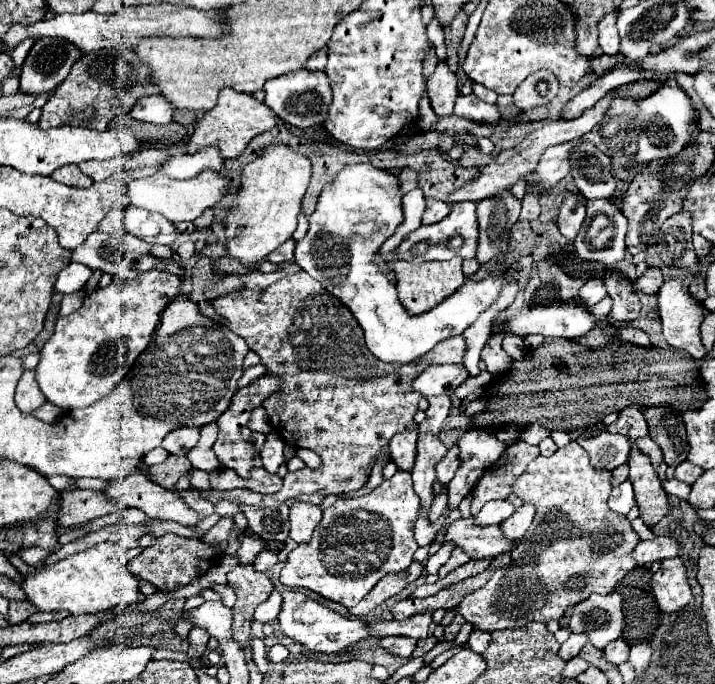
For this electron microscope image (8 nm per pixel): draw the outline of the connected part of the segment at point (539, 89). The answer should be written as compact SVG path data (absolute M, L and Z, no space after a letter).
M536 71L514 91L514 105L518 109L530 109L532 105L550 103L558 93L558 79L550 71Z

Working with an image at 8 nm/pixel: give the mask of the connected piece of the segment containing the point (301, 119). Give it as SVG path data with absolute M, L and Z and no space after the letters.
M306 69L290 71L272 81L266 81L264 91L266 91L264 105L268 105L276 113L276 117L286 121L288 125L300 129L322 125L324 113L328 113L328 101L332 101L332 91L328 91L328 79L324 77L324 73L306 71Z

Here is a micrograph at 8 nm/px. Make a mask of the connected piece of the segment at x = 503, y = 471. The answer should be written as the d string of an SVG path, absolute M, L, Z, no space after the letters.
M526 441L512 443L496 465L484 469L482 479L472 489L472 515L476 515L484 503L492 499L506 499L512 493L512 485L520 473L524 473L526 465L540 455L536 445Z

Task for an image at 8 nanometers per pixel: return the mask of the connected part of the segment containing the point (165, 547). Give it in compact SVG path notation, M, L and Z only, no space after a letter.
M168 533L164 537L158 537L158 541L152 547L146 547L136 559L132 559L128 569L132 575L152 583L160 591L176 591L188 585L192 579L206 573L214 561L216 561L216 549L212 545L200 539L184 539Z

